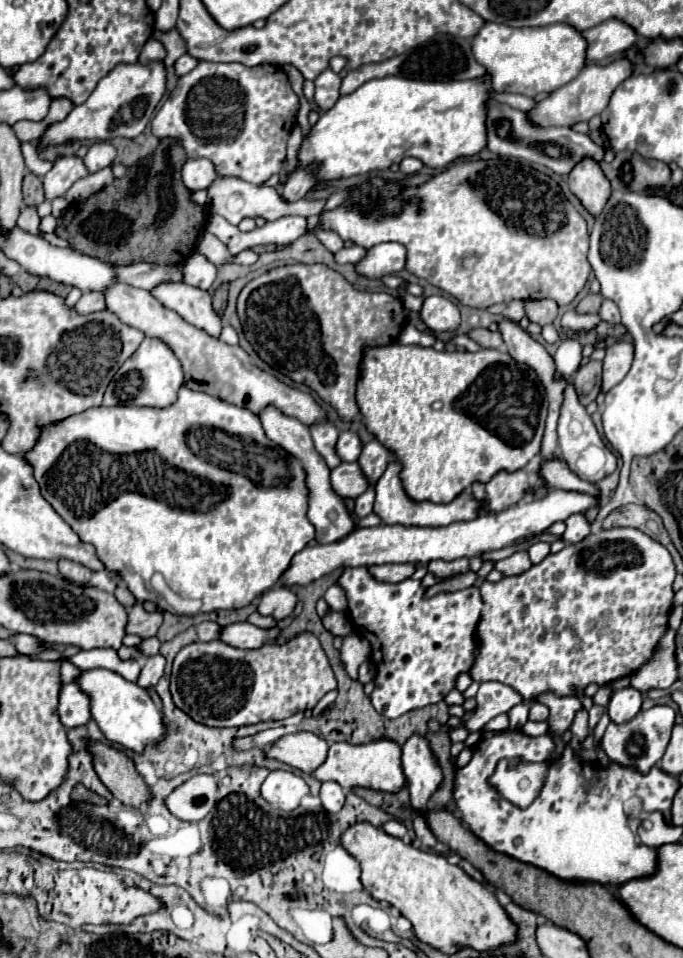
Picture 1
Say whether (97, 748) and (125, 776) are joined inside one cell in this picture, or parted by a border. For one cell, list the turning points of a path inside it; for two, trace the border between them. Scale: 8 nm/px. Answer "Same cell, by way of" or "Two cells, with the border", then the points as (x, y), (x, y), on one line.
Same cell, by way of (115, 759)

